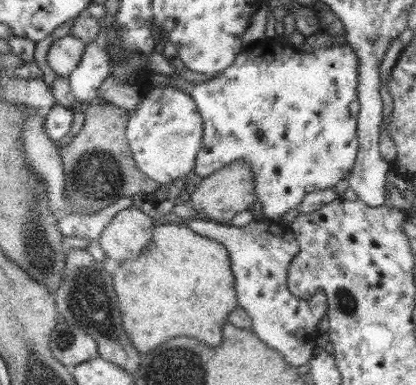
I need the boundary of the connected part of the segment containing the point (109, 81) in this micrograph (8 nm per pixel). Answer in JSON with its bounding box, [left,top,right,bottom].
[98,76,143,111]

